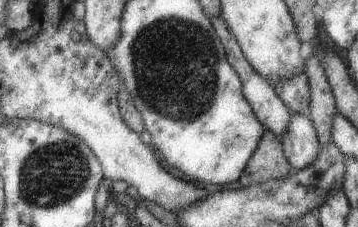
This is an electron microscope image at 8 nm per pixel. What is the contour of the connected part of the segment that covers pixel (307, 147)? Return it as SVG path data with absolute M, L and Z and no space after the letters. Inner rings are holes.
M291 113L286 130L279 137L279 143L289 166L296 170L314 162L320 147L308 116L300 113Z

